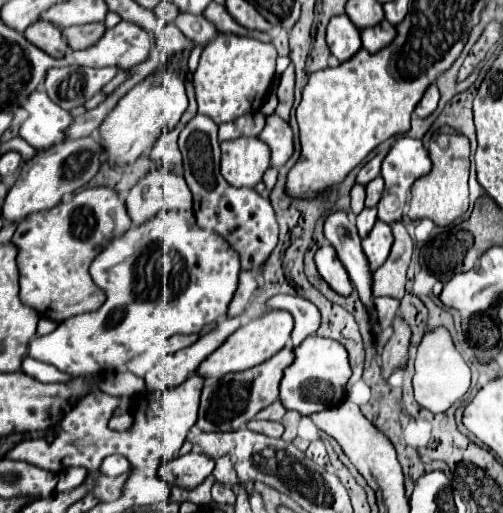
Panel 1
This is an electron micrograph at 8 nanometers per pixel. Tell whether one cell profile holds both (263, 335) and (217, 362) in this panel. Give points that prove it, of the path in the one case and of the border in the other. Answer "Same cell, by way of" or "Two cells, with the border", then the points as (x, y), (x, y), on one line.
Same cell, by way of (240, 346)

